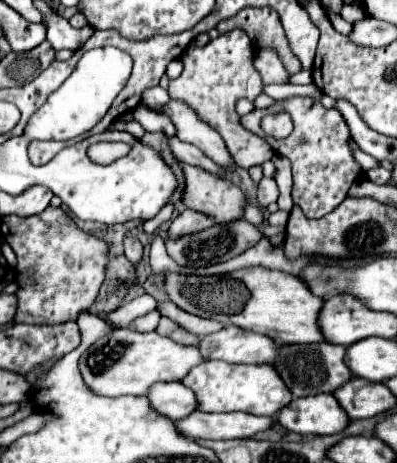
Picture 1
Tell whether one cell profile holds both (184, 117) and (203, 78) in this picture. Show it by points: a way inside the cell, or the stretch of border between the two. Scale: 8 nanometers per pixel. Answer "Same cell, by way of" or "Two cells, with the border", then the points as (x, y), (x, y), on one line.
Two cells, with the border (170, 98), (189, 104), (190, 108), (193, 108), (194, 112), (197, 112), (198, 116), (206, 124), (216, 129), (217, 133), (220, 134)

